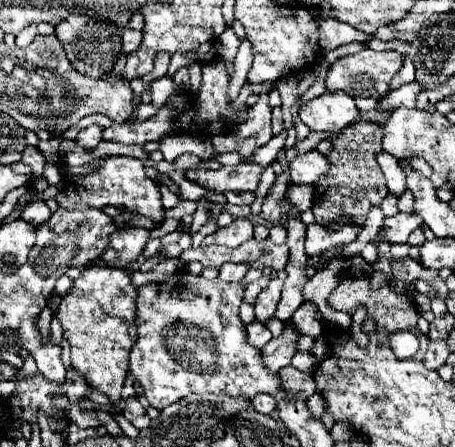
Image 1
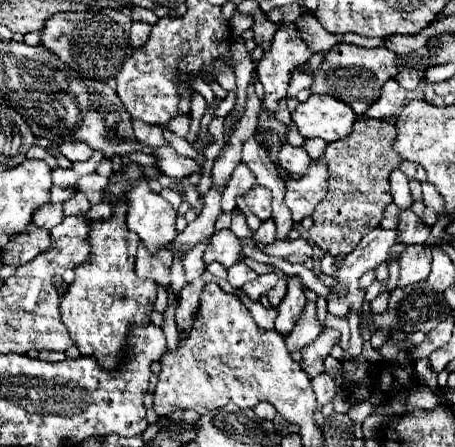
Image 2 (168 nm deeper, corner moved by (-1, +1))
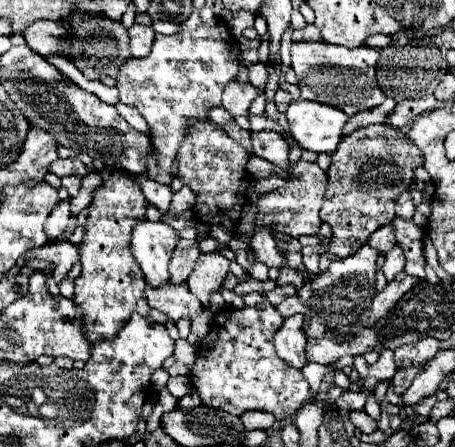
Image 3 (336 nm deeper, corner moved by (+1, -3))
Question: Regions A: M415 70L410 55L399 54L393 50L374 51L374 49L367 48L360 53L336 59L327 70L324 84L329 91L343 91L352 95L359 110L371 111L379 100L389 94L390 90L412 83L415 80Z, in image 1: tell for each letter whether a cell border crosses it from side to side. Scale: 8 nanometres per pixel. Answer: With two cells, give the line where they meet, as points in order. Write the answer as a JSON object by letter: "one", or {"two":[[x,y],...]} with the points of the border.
{"A":{"two":[[402,54],[402,64],[392,75],[389,83],[390,89]]}}

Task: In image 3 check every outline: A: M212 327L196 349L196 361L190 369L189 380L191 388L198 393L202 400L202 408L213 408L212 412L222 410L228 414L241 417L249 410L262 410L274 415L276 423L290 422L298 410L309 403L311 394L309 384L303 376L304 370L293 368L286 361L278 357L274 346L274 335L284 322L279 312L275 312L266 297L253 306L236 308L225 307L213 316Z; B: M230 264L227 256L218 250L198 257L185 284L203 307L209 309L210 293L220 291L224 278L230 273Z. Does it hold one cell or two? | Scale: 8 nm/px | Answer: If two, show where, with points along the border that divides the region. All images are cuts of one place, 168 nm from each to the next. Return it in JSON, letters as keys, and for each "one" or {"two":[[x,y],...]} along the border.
{"A":"one","B":"one"}

